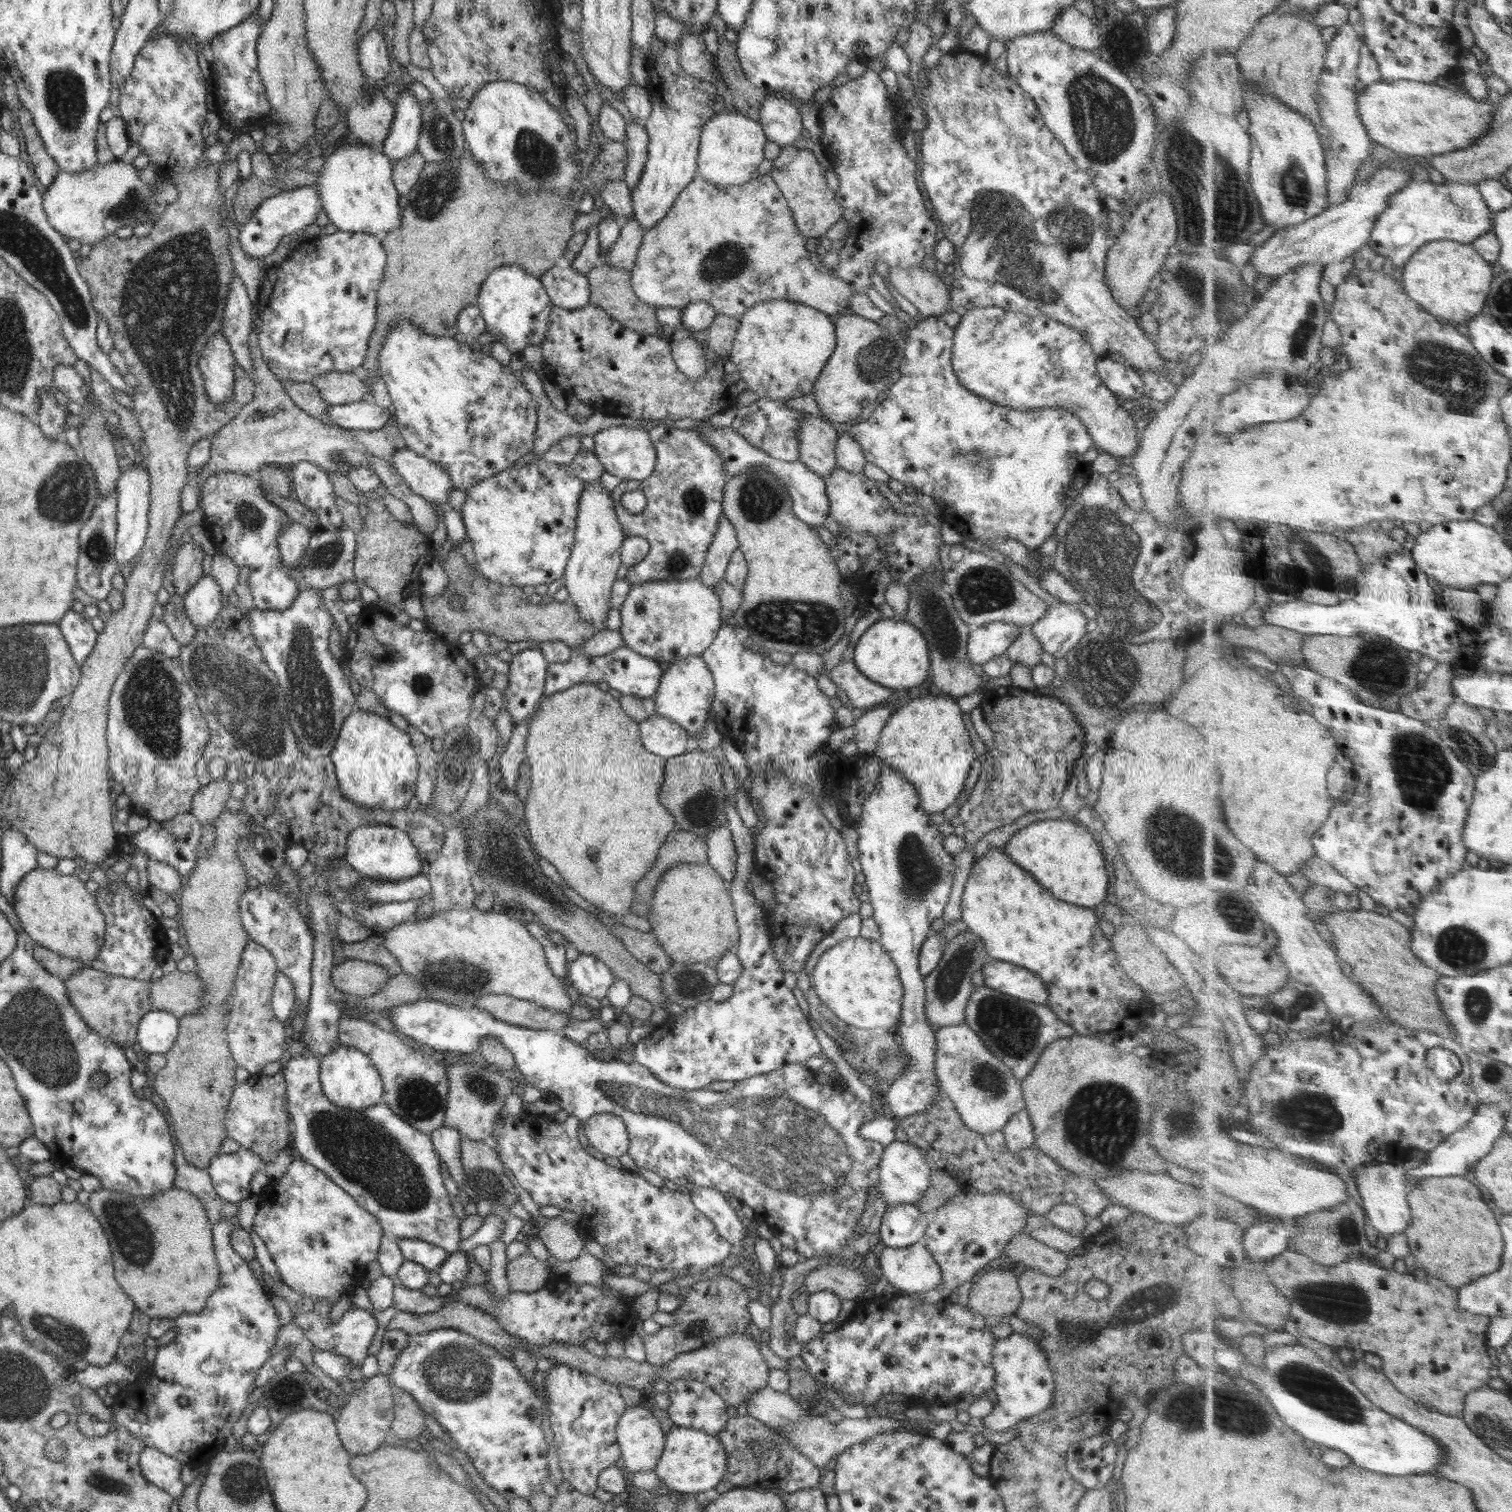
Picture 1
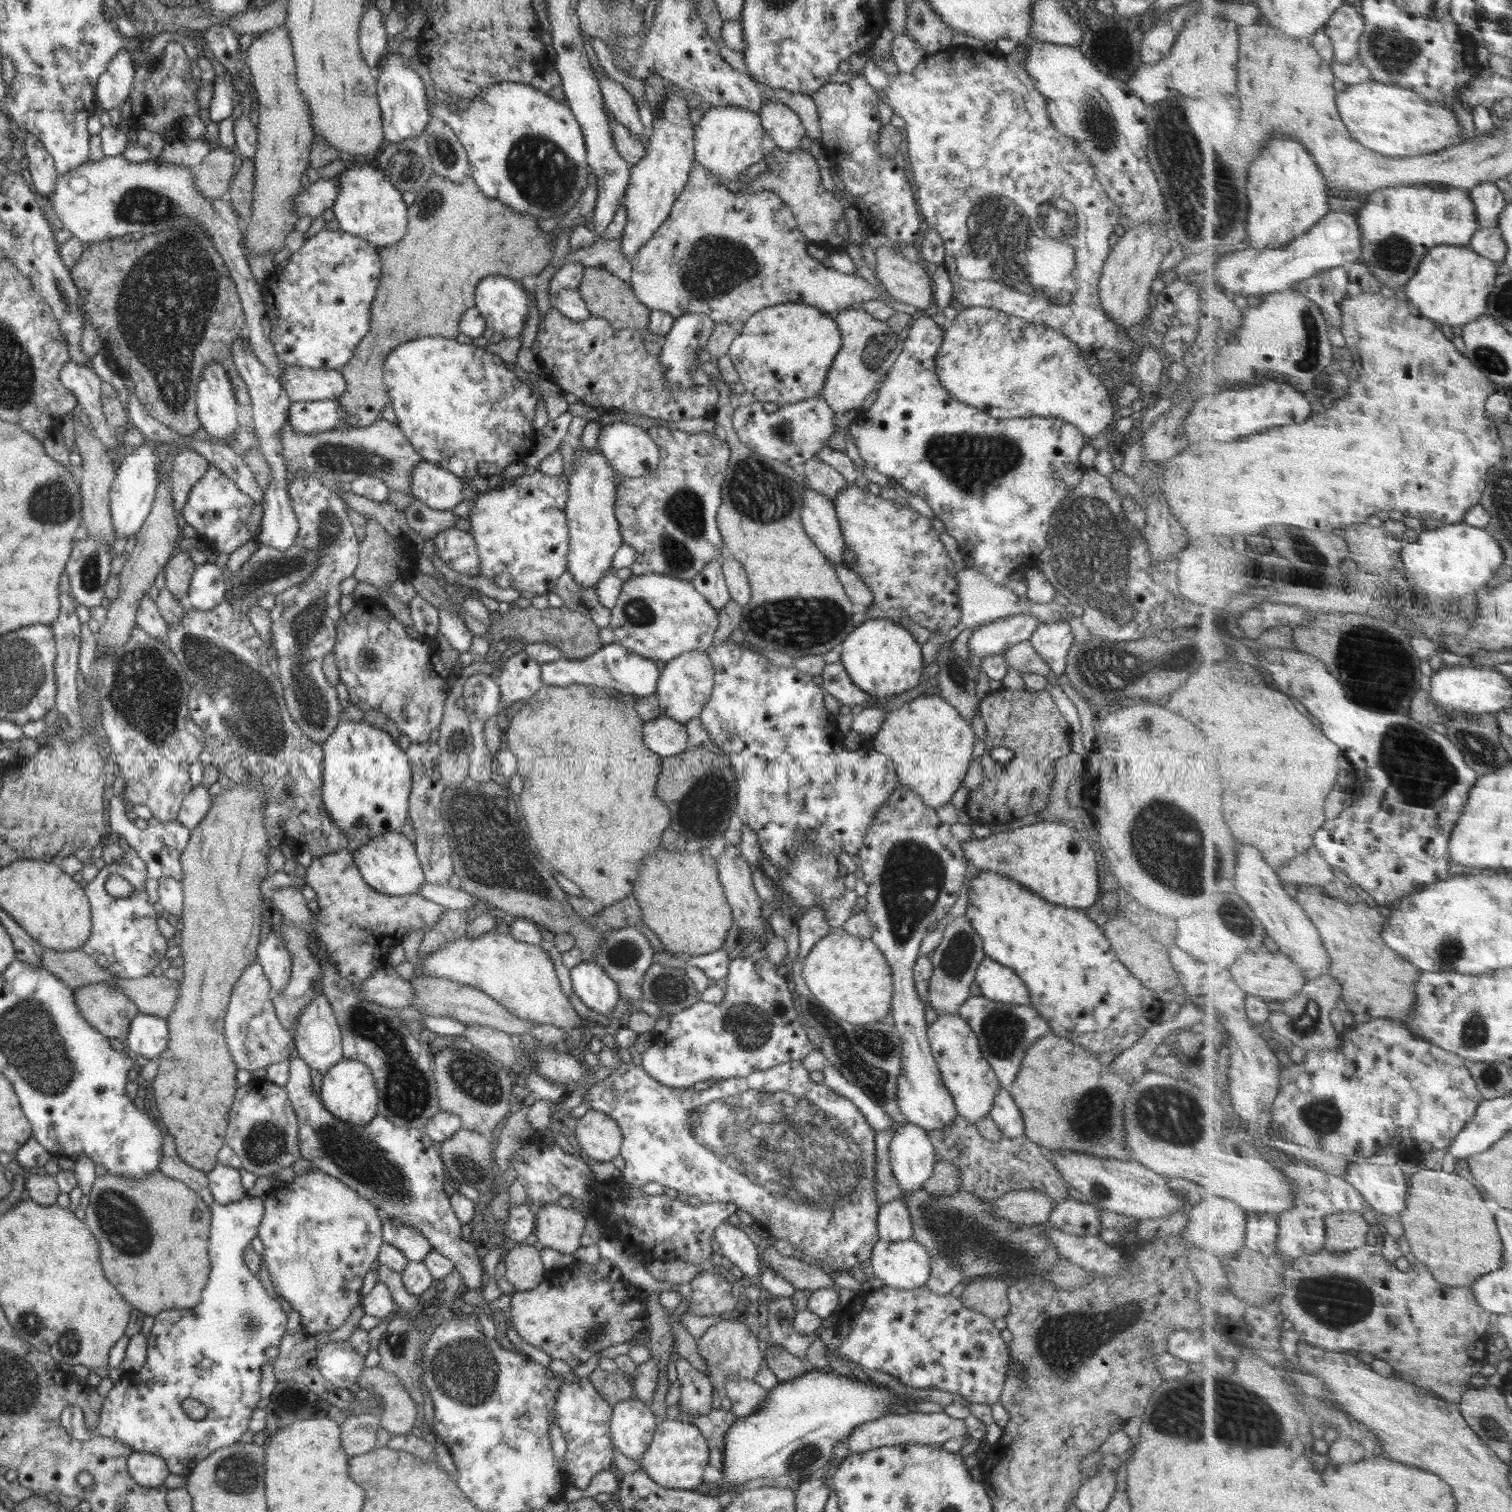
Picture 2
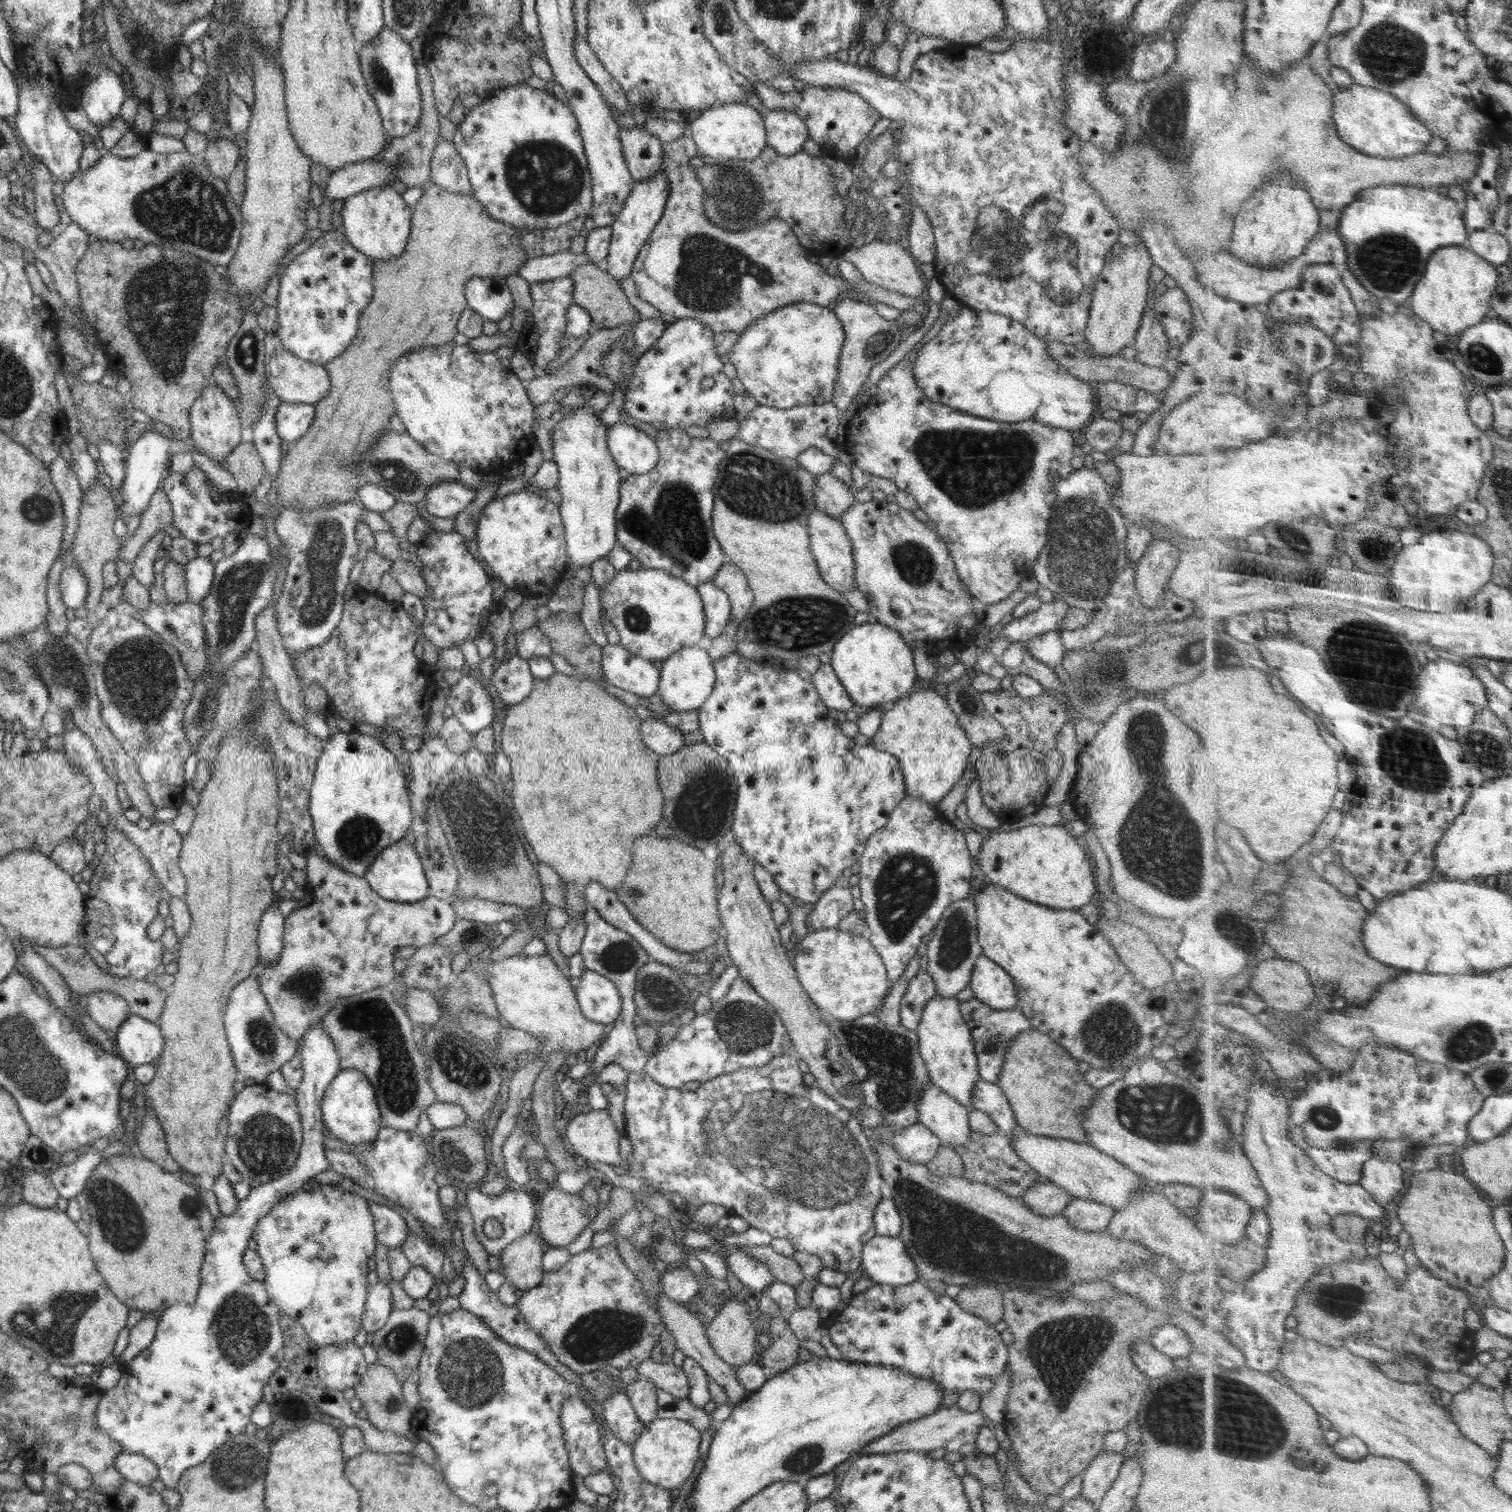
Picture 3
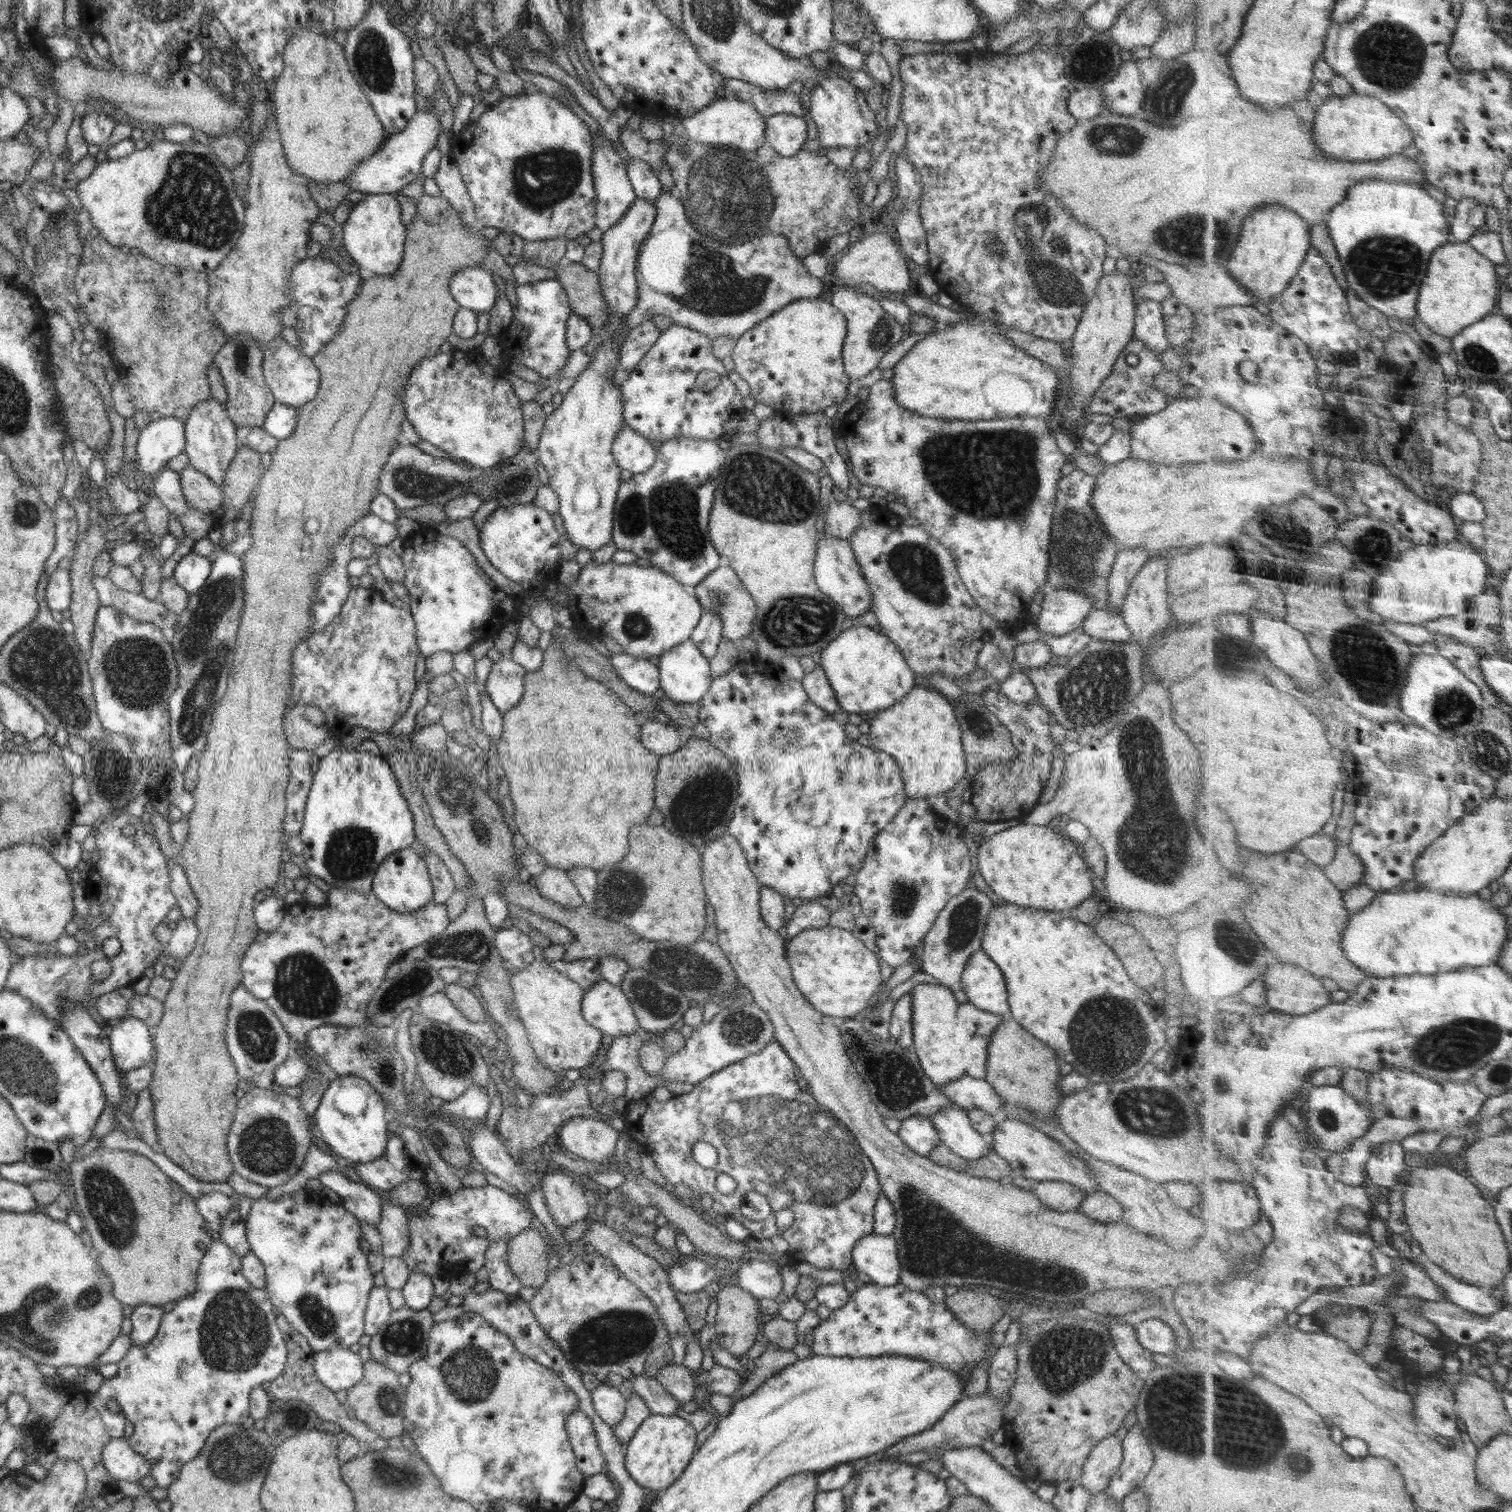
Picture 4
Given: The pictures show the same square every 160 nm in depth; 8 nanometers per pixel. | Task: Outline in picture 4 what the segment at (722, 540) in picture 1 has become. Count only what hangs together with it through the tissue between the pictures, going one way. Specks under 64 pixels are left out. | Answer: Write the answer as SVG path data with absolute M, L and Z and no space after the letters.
M707 610L703 612L698 626L694 628L694 632L690 637L690 641L700 649L700 653L710 661L719 643L723 640L722 626L724 626L724 620L714 610Z

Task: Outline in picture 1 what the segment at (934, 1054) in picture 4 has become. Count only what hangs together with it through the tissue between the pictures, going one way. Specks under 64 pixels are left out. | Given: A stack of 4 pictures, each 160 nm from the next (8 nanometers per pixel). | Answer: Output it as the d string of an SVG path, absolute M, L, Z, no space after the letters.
M964 1022L962 1024L936 1028L935 1073L939 1080L939 1088L952 1100L964 1125L980 1135L994 1134L1002 1131L1008 1118L1020 1110L1026 1110L1022 1095L1022 1080L1018 1080L1012 1069L1008 1068L990 1049L984 1046L982 1039Z

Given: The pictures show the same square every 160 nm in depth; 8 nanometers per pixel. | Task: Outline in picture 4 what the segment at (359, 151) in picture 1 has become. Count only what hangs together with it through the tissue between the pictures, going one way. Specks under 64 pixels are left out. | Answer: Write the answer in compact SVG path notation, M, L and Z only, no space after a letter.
M371 194L354 204L343 224L343 246L366 274L388 277L398 271L404 256L407 227L402 224L402 211L397 194Z

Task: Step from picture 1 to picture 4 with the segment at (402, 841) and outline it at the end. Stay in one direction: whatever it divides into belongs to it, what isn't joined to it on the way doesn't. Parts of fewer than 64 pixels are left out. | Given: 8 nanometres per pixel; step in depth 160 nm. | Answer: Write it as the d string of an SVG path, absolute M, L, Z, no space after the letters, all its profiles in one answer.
M411 847L393 852L378 865L371 891L380 902L400 914L420 910L433 901L433 884L427 864Z

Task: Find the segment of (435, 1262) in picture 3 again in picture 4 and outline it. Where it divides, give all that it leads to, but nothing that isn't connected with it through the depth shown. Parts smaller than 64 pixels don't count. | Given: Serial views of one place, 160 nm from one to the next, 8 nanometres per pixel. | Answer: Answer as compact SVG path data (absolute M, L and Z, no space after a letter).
M382 1196L381 1219L376 1230L382 1240L381 1254L386 1257L400 1257L410 1248L410 1228L404 1208L394 1205Z

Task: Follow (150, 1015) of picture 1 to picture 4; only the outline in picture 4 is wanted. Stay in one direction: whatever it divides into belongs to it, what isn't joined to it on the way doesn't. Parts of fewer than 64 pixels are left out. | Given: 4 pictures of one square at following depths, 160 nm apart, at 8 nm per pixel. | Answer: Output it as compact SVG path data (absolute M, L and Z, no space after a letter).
M125 1015L124 1020L110 1027L110 1041L115 1067L121 1075L146 1065L152 1056L153 1029L139 1018Z

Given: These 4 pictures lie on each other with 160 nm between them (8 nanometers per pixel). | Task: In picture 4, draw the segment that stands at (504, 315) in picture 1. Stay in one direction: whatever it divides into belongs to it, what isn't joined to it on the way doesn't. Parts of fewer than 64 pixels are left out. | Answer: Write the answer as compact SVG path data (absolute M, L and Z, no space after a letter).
M480 266L458 270L450 280L449 291L460 306L475 313L489 312L498 296L492 274Z

